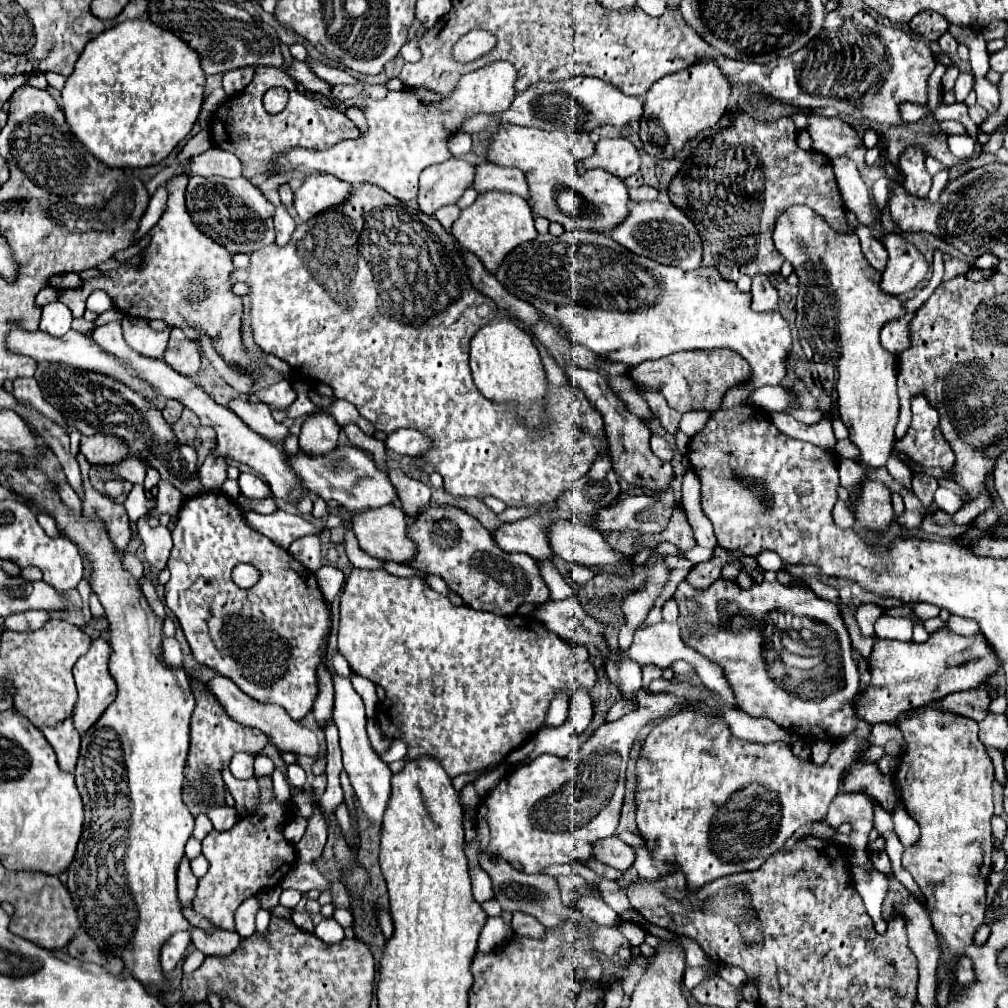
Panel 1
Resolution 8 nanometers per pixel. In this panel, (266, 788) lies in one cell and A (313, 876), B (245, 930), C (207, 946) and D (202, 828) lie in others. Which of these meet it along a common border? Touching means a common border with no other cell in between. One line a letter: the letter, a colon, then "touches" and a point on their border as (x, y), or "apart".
A: touches (287, 872)
B: touches (237, 909)
C: touches (226, 930)
D: touches (206, 834)

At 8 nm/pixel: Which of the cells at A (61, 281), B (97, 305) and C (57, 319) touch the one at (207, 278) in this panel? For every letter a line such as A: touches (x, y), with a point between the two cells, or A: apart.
A: touches (72, 288)
B: touches (101, 290)
C: touches (67, 307)

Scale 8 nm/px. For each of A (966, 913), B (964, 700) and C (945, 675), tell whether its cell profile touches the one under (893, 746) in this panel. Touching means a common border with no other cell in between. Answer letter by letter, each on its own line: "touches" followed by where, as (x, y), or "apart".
A: touches (903, 738)
B: apart
C: touches (882, 722)

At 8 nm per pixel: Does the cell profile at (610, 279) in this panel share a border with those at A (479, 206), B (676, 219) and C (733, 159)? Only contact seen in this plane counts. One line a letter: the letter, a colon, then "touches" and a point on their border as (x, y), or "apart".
A: touches (513, 249)
B: touches (649, 257)
C: touches (719, 272)

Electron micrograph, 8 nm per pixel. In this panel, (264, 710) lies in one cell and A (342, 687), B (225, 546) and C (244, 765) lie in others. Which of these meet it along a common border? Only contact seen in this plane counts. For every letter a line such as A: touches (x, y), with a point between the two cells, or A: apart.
A: apart
B: touches (258, 700)
C: apart

